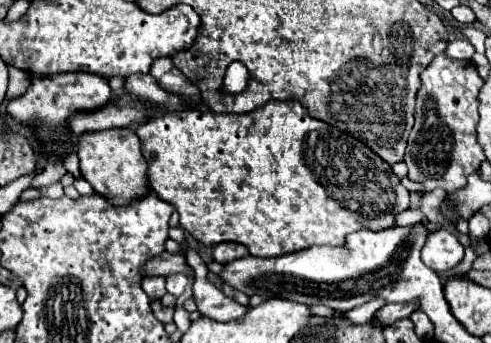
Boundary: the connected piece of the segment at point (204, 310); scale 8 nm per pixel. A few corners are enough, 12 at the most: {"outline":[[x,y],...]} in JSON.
{"outline":[[195,250],[187,264],[195,272],[197,312],[217,322],[247,314],[207,280],[207,268]]}

